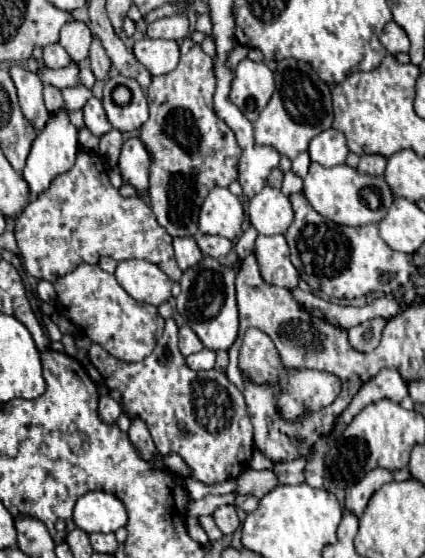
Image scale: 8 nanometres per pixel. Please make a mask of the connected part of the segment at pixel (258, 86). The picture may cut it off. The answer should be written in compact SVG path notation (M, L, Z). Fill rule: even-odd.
M243 59L235 69L229 99L249 121L257 121L257 115L265 109L273 95L273 87L273 71L269 71L265 63Z

